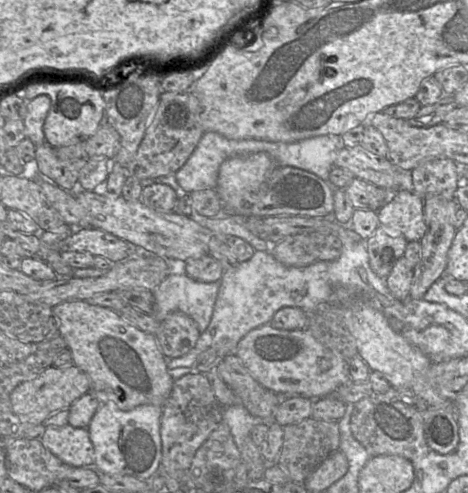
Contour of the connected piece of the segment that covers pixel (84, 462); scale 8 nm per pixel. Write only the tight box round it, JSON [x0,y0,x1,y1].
[40,426,95,466]

